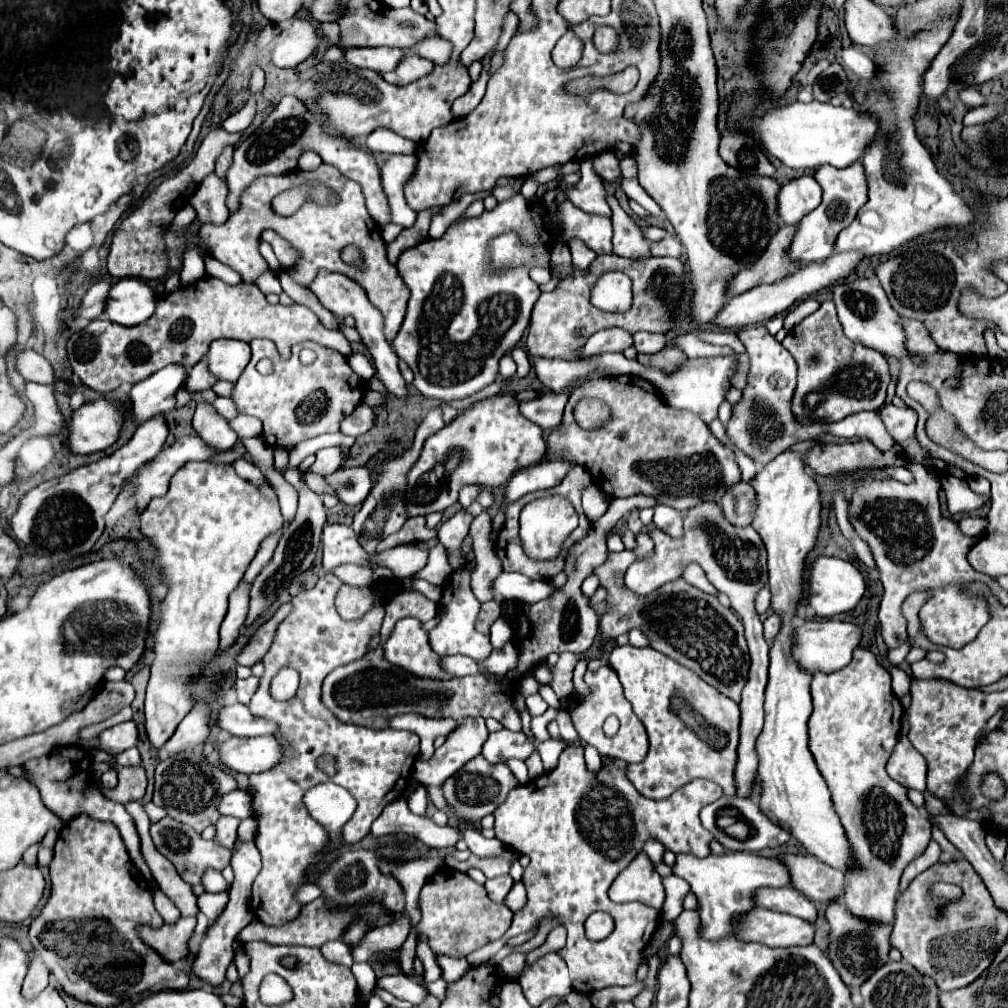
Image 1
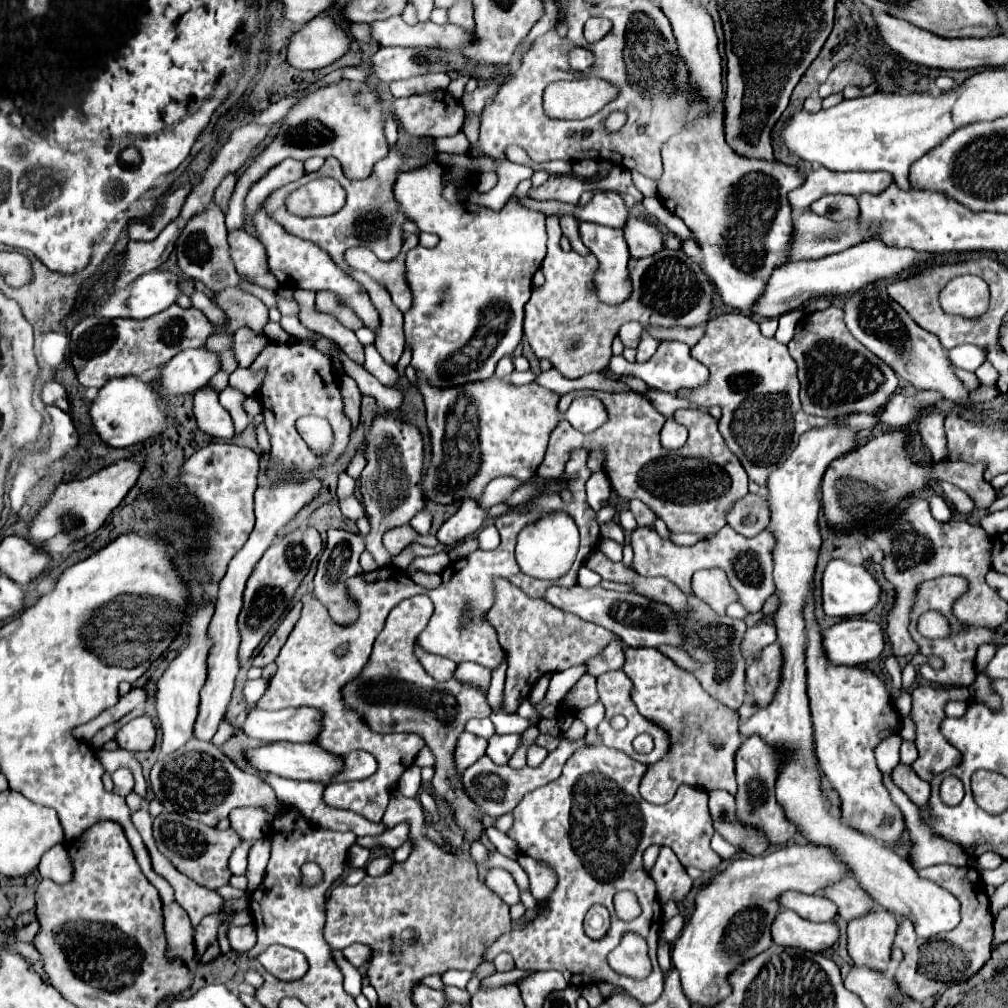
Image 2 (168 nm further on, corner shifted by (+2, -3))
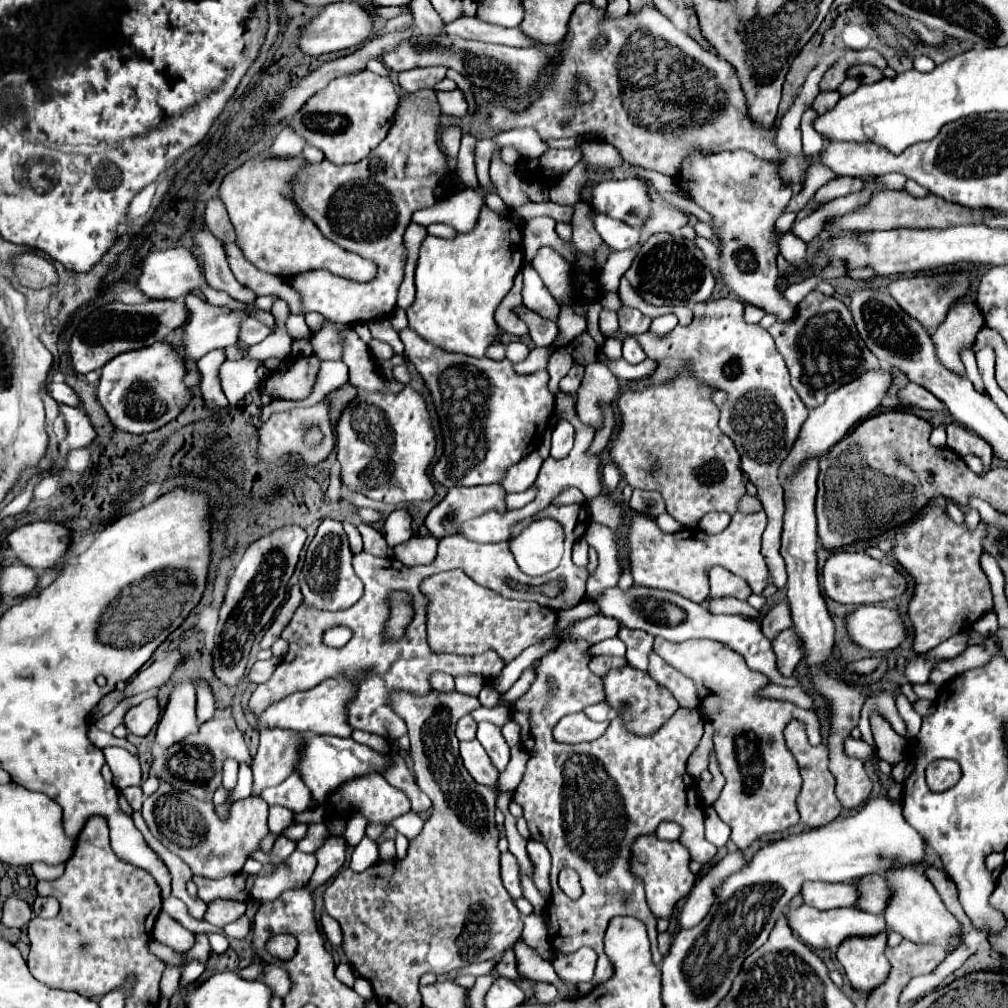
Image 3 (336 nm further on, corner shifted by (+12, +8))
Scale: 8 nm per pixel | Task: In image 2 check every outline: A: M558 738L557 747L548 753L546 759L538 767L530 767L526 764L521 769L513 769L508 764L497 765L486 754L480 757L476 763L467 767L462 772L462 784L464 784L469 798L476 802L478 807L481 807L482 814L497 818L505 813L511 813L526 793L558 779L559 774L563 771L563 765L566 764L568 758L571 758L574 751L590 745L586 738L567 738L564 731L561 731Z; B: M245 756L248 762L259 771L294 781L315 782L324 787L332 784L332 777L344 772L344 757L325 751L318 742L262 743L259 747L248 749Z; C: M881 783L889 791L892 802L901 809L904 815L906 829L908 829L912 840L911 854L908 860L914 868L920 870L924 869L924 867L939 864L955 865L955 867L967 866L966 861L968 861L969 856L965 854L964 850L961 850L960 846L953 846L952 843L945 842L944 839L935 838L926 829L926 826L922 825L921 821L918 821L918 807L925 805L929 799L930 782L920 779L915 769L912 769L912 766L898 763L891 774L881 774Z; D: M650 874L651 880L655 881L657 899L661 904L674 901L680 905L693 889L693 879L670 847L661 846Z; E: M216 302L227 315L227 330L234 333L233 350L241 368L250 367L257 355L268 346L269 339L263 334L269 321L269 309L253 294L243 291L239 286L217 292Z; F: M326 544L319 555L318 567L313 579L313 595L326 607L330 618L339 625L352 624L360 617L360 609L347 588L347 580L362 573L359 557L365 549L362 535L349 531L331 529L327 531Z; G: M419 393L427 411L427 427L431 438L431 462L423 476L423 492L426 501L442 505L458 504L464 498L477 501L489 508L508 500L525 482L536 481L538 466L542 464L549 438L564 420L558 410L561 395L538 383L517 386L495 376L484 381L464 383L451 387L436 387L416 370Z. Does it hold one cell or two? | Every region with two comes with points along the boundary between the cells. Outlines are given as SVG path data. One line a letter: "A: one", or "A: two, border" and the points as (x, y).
A: one
B: one
C: two, border (891, 774), (890, 778), (893, 782), (918, 806)
D: one
E: two, border (234, 333), (240, 326), (244, 325), (262, 334)
F: one
G: two, border (525, 481), (511, 475), (497, 476), (474, 499)

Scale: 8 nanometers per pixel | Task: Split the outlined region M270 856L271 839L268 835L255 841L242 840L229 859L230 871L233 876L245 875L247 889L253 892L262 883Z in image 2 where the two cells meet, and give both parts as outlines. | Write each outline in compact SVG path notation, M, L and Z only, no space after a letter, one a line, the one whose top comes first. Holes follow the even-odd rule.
M265 836L253 842L248 852L248 867L245 874L248 878L248 890L253 892L260 887L265 876L266 866L271 856L271 839Z
M242 840L240 845L234 849L230 859L229 866L233 876L245 875L248 867L249 847L252 847L253 840Z

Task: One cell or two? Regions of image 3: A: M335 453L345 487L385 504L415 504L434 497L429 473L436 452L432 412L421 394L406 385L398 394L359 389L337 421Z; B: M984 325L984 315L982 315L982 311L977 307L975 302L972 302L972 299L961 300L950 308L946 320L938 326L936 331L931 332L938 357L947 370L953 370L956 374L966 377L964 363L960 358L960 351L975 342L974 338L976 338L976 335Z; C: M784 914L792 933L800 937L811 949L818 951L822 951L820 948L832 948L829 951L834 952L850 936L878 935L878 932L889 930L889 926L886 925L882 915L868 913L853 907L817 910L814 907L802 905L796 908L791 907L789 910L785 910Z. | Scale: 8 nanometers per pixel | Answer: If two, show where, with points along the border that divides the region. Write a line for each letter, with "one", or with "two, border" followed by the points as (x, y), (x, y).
A: one
B: one
C: one

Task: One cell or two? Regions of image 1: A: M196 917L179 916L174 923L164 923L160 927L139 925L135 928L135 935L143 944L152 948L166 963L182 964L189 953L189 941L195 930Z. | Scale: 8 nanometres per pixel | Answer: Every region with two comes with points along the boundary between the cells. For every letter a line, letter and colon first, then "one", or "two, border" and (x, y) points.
A: one

